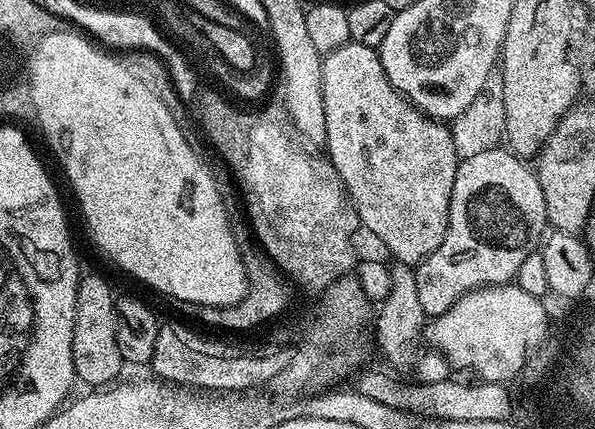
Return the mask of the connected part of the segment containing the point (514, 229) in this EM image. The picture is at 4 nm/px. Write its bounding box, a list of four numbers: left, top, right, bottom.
[415,148,548,317]

